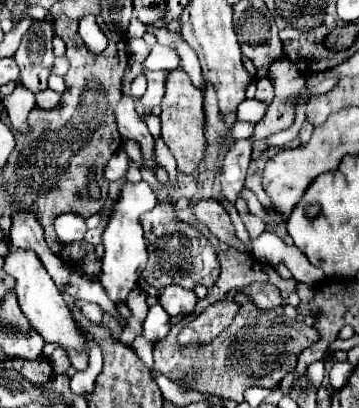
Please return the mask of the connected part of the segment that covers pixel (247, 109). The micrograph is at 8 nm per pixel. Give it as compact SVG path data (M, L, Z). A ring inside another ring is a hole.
M247 99L237 108L237 120L258 123L263 119L267 107L269 105L259 101L259 99Z

